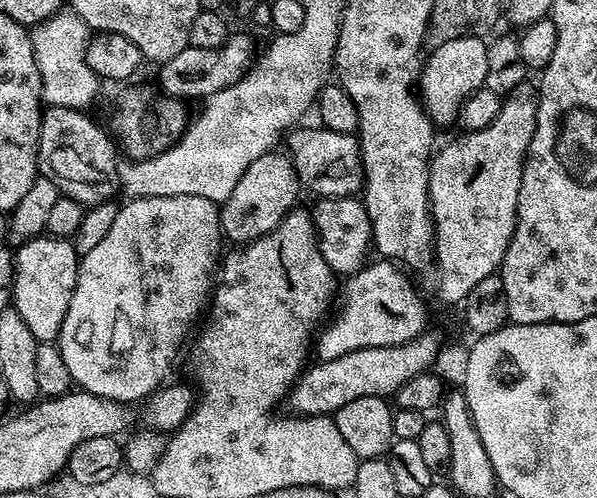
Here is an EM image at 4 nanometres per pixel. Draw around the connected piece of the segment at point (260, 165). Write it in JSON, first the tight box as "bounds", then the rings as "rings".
{"bounds":[220,152,302,244],"rings":[[[284,152],[258,156],[234,184],[234,192],[220,206],[220,228],[225,239],[232,244],[247,244],[266,236],[280,226],[285,214],[297,205],[296,197],[302,194],[300,177],[291,157]]]}

